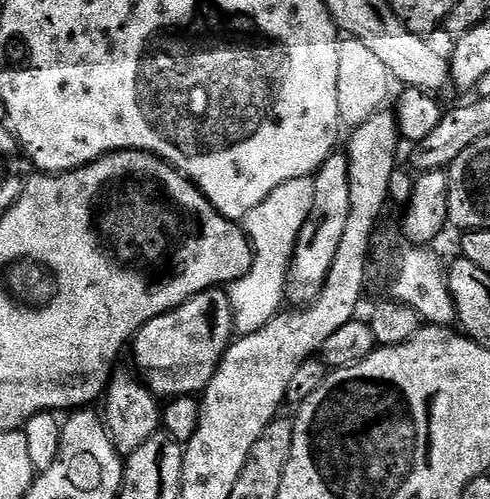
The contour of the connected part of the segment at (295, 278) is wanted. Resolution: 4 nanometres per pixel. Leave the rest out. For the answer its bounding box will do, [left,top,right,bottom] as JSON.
[284,153,350,304]

